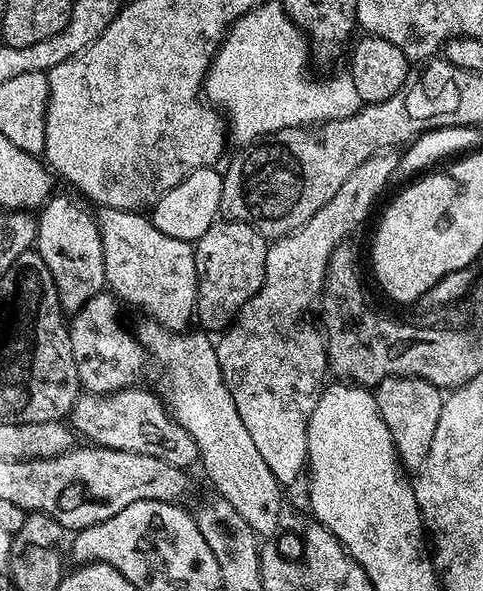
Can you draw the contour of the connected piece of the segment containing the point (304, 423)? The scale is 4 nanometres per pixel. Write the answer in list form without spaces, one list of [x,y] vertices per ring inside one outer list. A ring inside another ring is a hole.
[[[396,149],[380,151],[377,155],[370,156],[366,161],[362,161],[362,165],[358,165],[358,169],[354,169],[354,173],[350,173],[350,177],[346,177],[346,181],[342,184],[342,189],[338,189],[338,193],[334,193],[334,197],[330,197],[330,201],[326,201],[326,205],[322,205],[322,209],[318,209],[318,213],[314,213],[314,217],[310,217],[310,221],[303,223],[298,229],[294,229],[289,235],[282,235],[279,239],[269,242],[268,252],[266,253],[266,269],[264,270],[264,280],[260,288],[256,290],[256,294],[240,308],[240,312],[236,314],[232,321],[231,327],[227,328],[219,336],[218,342],[215,344],[216,356],[218,357],[218,365],[220,372],[224,378],[226,389],[230,393],[230,397],[234,403],[234,409],[238,409],[238,417],[242,417],[242,425],[246,425],[246,430],[250,432],[250,441],[254,441],[254,446],[258,448],[258,453],[262,457],[262,461],[266,461],[266,465],[270,469],[270,473],[274,473],[274,477],[281,485],[288,485],[296,478],[301,478],[302,472],[306,467],[308,458],[308,419],[312,415],[312,410],[318,398],[318,392],[321,390],[320,370],[325,370],[326,356],[324,353],[324,336],[321,328],[315,322],[308,320],[308,310],[313,310],[314,304],[317,302],[318,296],[324,285],[324,277],[328,271],[328,259],[332,256],[333,251],[345,242],[344,239],[364,218],[368,215],[368,210],[376,203],[376,198],[384,191],[384,186],[389,185],[395,167],[399,163],[401,152]]]

